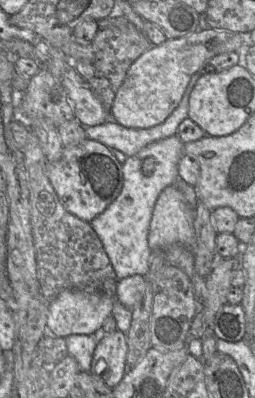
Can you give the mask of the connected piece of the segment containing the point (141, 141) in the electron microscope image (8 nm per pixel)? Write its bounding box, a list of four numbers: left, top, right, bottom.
[84,72,201,157]

